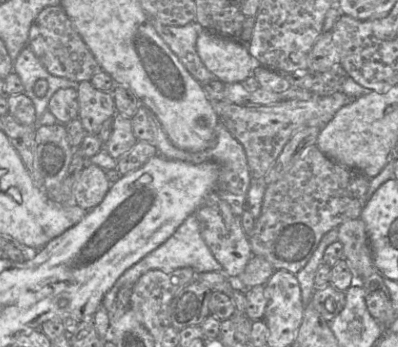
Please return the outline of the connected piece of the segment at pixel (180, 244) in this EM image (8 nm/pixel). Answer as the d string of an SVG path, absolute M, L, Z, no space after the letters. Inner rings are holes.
M195 213L188 216L174 234L157 249L125 271L114 284L115 287L117 287L116 292L118 294L118 291L122 287L133 287L138 279L149 270L161 270L165 273L171 273L174 270L185 267L193 268L196 273L223 272L222 265L215 259L201 236L199 223Z

